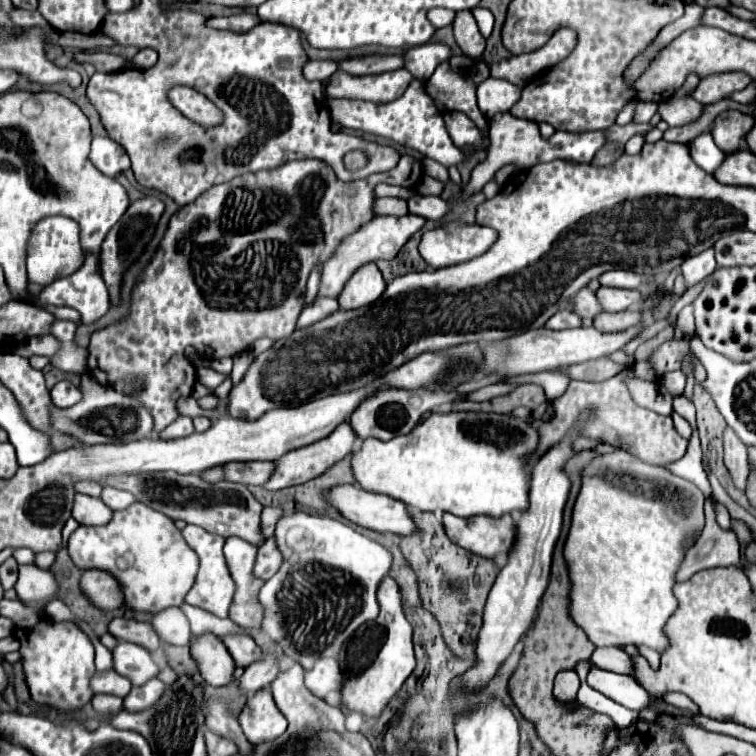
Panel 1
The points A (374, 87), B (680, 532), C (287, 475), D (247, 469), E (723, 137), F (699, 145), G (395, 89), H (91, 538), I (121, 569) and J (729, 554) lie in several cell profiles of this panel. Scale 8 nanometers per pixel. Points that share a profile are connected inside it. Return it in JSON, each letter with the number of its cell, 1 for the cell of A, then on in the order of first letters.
{"A":1,"B":2,"C":3,"D":4,"E":5,"F":6,"G":1,"H":7,"I":7,"J":8}

